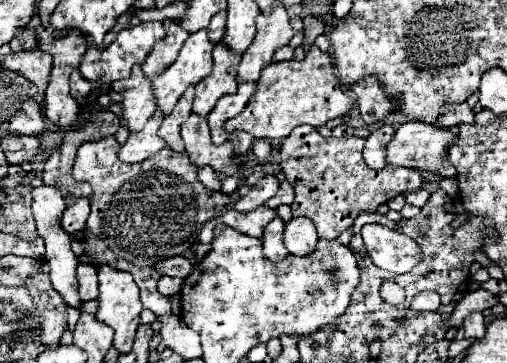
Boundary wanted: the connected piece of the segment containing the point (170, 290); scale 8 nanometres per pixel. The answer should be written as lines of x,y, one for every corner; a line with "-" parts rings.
161,277
159,283
157,283
157,291
161,295
175,295
181,291
181,285
183,281
181,279
173,279
173,277

